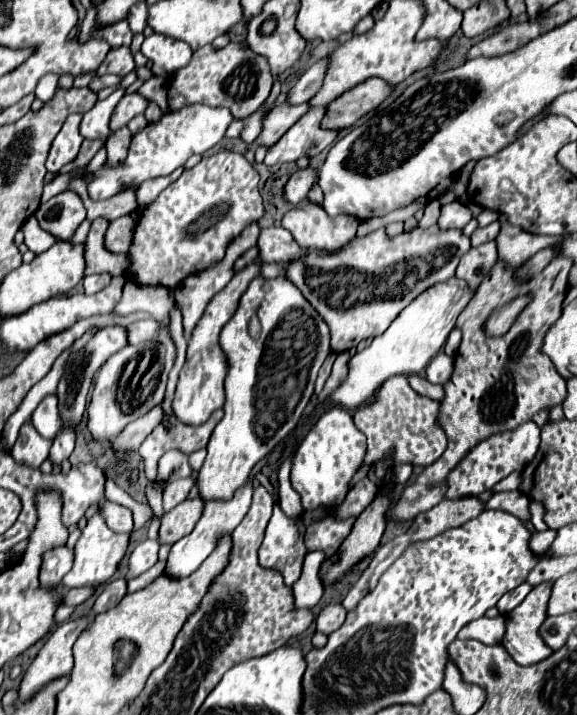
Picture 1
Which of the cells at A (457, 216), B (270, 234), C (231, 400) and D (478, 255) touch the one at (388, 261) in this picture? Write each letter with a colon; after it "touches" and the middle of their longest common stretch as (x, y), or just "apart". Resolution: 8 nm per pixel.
A: touches (447, 229)
B: touches (299, 260)
C: touches (314, 309)
D: touches (459, 261)

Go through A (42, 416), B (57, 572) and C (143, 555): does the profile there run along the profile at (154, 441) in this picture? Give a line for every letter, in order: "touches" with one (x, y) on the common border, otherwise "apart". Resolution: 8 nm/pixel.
A: apart
B: apart
C: apart

